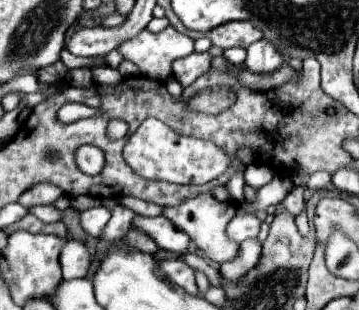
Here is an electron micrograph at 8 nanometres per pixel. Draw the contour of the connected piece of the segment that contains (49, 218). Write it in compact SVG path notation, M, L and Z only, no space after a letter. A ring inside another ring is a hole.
M39 205L29 209L29 212L37 216L44 223L55 223L62 220L63 212L54 206Z

